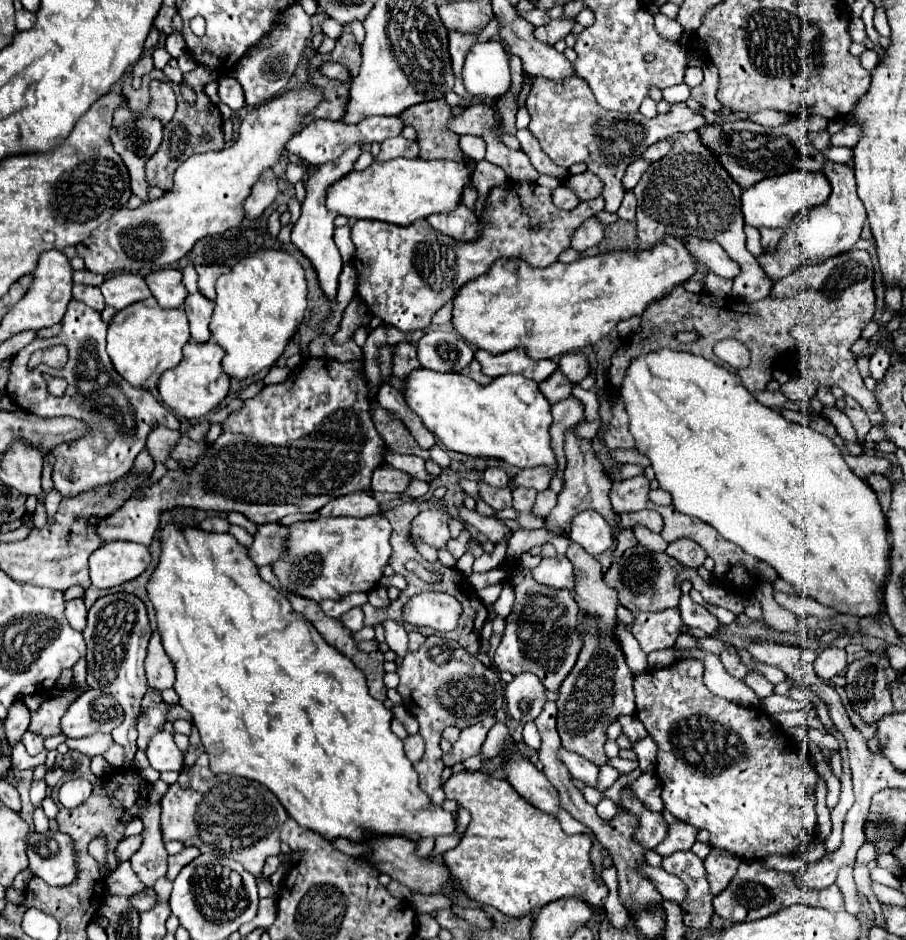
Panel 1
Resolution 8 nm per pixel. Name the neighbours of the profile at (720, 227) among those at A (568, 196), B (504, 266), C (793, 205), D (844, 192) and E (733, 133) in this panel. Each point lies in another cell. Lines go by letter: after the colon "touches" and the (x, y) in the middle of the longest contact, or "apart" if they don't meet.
A: apart
B: touches (661, 240)
C: touches (741, 207)
D: touches (763, 270)
E: touches (718, 160)

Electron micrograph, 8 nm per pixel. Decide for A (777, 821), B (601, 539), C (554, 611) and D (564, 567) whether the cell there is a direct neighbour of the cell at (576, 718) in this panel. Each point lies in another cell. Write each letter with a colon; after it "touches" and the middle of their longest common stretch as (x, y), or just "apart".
A: touches (634, 694)
B: touches (583, 548)
C: touches (575, 661)
D: touches (572, 570)

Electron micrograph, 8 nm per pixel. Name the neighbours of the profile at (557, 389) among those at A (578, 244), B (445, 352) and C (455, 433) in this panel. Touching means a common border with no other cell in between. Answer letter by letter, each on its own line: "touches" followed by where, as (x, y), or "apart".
A: apart
B: apart
C: touches (543, 394)

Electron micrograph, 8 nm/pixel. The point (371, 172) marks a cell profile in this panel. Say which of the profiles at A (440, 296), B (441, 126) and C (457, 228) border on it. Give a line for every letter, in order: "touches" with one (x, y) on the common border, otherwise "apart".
A: touches (392, 223)
B: touches (442, 158)
C: touches (444, 213)

